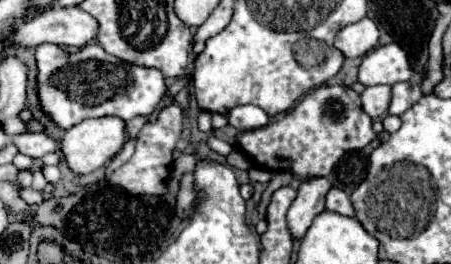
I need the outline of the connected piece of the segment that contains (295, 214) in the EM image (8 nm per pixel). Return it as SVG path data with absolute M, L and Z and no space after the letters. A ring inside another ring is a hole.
M311 176L297 188L297 198L287 212L287 222L295 238L303 238L315 216L325 210L325 194L331 184L325 176Z

